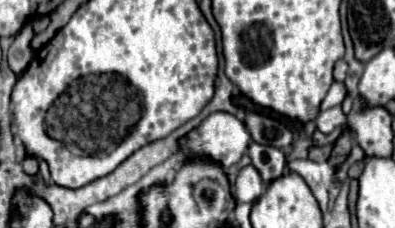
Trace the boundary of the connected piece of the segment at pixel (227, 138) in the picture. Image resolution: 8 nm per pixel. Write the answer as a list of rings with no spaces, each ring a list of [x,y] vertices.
[[[226,112],[210,114],[196,130],[180,140],[180,146],[188,148],[190,156],[210,156],[222,162],[224,168],[236,164],[248,150],[252,136],[242,120]]]

